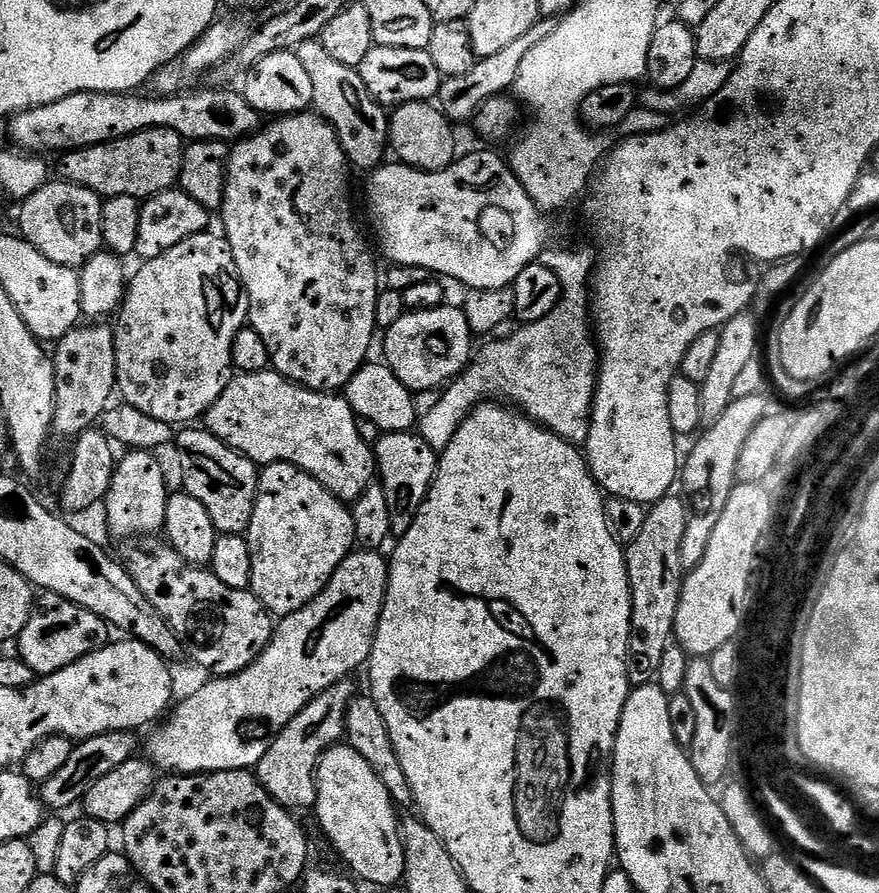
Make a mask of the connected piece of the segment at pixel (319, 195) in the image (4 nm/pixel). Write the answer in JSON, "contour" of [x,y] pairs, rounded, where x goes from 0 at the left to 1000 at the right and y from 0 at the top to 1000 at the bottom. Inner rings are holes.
{"contour":[[[354,124],[306,133],[286,152],[267,158],[259,171],[253,260],[273,308],[281,362],[298,374],[298,383],[307,392],[308,411],[357,439],[395,436],[398,423],[420,402],[423,375],[430,372],[425,356],[428,291],[400,243],[396,193],[398,185],[382,147]]]}

